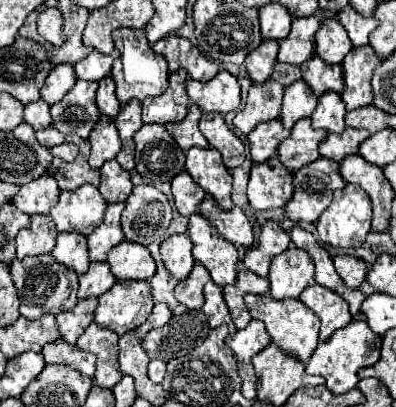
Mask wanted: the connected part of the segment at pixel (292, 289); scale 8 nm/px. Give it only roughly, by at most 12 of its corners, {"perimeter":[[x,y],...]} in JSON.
{"perimeter":[[288,248],[272,260],[274,300],[298,298],[314,282],[304,250]]}

